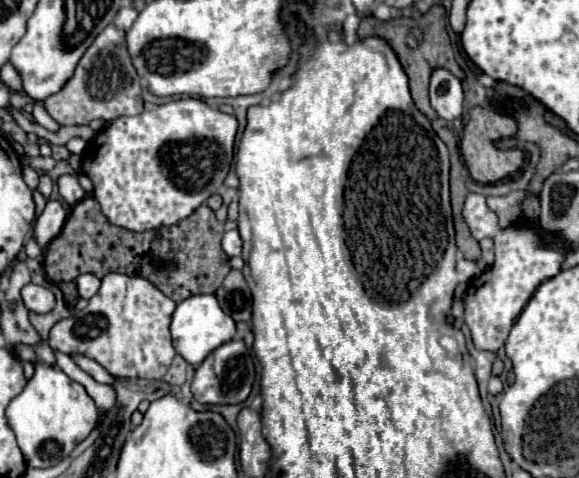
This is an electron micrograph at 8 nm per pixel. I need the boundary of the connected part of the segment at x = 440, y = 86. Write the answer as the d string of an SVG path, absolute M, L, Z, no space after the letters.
M437 68L431 76L431 106L439 118L453 122L463 114L463 88L459 78L451 72Z

